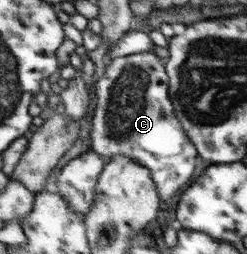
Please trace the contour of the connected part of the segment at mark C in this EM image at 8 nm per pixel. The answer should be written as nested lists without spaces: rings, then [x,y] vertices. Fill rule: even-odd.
[[[152,51],[108,61],[107,70],[97,83],[97,105],[90,131],[91,150],[107,162],[124,155],[150,169],[162,201],[176,197],[192,184],[200,158],[170,99],[170,82],[167,66]]]

